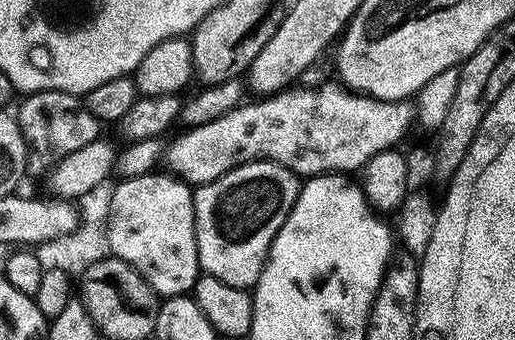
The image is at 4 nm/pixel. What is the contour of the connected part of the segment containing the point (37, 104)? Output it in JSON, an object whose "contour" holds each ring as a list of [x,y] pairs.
{"contour":[[[31,92],[16,111],[18,129],[26,140],[28,172],[31,177],[45,177],[68,154],[99,139],[100,121],[86,108],[85,103],[71,92]]]}

